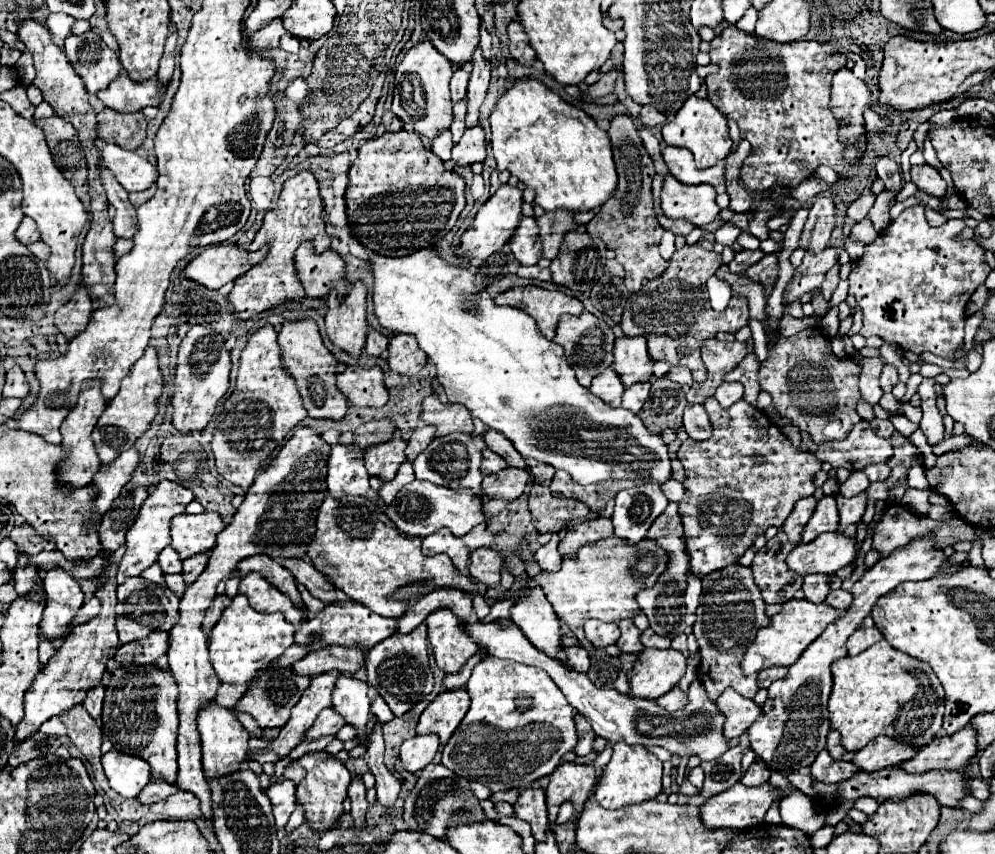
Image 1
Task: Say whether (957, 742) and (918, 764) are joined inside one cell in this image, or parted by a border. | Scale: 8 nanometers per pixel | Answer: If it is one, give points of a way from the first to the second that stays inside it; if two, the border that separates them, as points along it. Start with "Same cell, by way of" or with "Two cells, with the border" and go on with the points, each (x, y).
Same cell, by way of (920, 759)

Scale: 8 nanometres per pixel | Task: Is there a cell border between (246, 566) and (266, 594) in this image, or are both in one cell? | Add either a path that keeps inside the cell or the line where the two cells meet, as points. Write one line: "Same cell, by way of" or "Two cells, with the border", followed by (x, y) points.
Two cells, with the border (243, 576), (251, 572), (259, 573), (268, 583), (271, 583), (278, 589), (280, 593), (287, 595), (293, 601), (293, 604), (303, 613), (303, 621)

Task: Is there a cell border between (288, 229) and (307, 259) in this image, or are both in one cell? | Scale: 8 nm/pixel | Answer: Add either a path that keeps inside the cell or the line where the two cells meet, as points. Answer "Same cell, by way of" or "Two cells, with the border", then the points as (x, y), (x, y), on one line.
Two cells, with the border (299, 277), (298, 272), (295, 270), (294, 255), (296, 249), (302, 243), (310, 240), (318, 253), (325, 251)

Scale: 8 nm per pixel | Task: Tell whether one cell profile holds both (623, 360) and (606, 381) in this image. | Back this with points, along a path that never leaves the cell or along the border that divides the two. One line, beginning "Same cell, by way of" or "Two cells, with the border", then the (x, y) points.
Two cells, with the border (611, 367), (620, 376), (620, 379), (622, 380), (622, 383), (624, 384), (625, 388)

